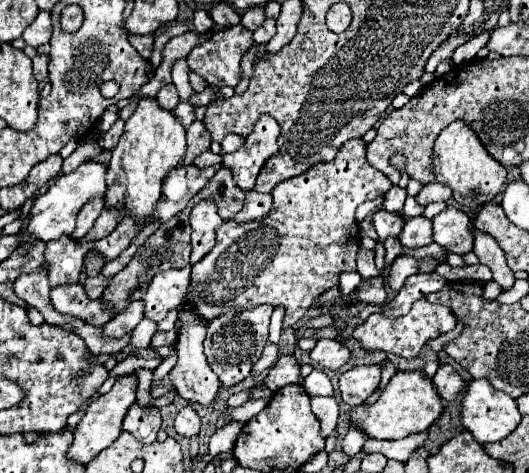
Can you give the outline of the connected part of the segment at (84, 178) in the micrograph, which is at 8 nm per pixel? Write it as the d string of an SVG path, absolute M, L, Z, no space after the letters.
M88 159L76 171L68 175L60 175L56 183L34 201L34 207L30 211L30 225L20 243L36 241L36 239L50 241L50 239L58 239L60 235L72 235L76 227L76 215L82 209L82 205L90 201L94 195L106 197L106 171L108 167L104 163Z

